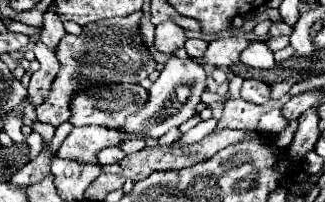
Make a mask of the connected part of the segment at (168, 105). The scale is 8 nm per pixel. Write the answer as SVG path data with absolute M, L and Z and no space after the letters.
M176 55L170 57L170 61L166 63L160 77L148 89L148 95L150 95L148 103L136 115L130 115L126 119L126 123L122 125L122 129L130 135L126 139L162 137L172 127L180 127L186 119L190 119L196 113L196 105L200 103L200 95L206 89L206 75L208 73L206 73L202 61L198 61L194 57L186 57L186 59L180 59Z

